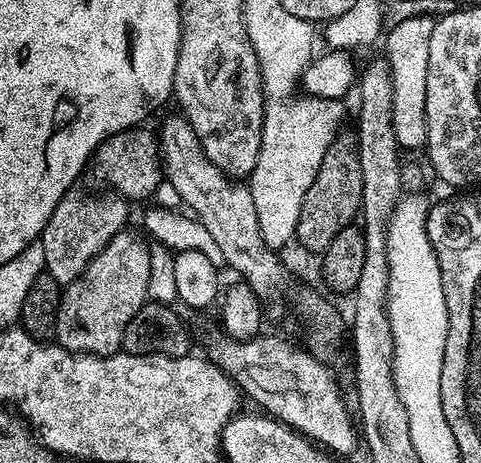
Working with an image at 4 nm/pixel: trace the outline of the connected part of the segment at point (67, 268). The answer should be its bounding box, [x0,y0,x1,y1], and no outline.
[39,194,130,286]

